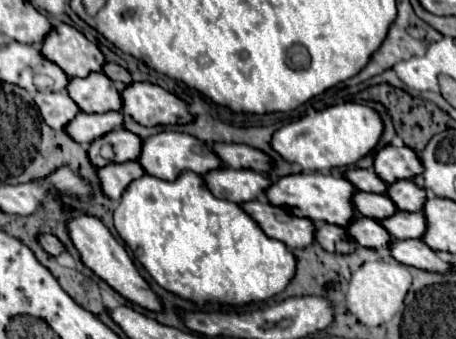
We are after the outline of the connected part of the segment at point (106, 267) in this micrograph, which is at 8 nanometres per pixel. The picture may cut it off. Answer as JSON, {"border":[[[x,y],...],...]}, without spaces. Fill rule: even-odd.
{"border":[[[76,209],[68,211],[68,215],[70,215],[70,239],[76,245],[76,249],[80,251],[84,265],[90,267],[100,279],[104,279],[114,291],[118,291],[128,301],[132,301],[132,303],[136,303],[148,311],[156,311],[156,313],[162,311],[162,301],[152,291],[148,281],[138,273],[134,261],[126,253],[126,249],[112,237],[112,233],[106,229],[106,225],[100,219],[84,215]]]}

